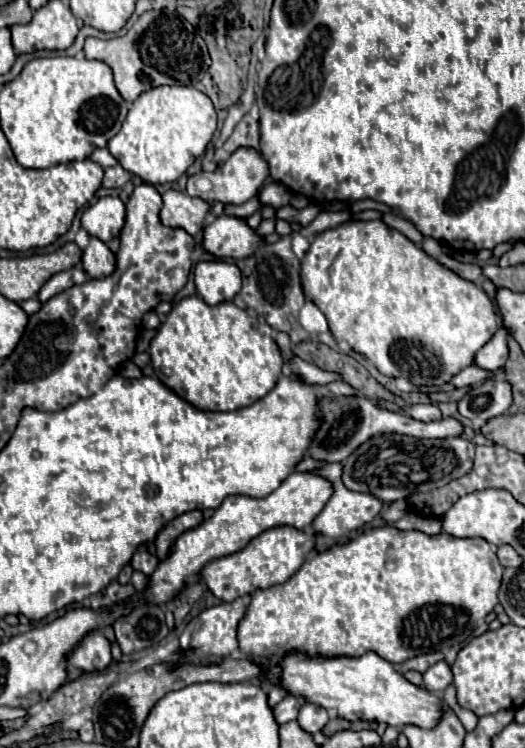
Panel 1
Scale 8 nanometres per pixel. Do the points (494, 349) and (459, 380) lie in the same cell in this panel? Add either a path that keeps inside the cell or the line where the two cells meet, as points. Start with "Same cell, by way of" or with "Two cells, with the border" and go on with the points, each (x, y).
Two cells, with the border (473, 364), (476, 365), (476, 367), (479, 367), (480, 369), (485, 369), (486, 371), (494, 372), (498, 370)

